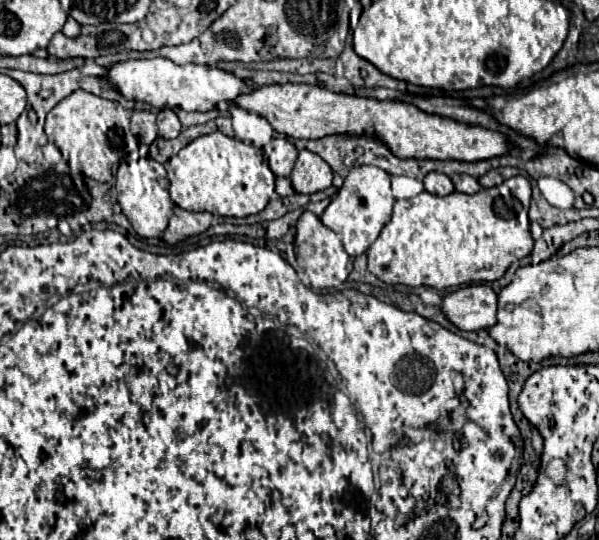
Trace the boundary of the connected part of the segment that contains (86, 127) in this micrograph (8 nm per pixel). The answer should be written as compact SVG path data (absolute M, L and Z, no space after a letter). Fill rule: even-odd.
M77 90L65 100L61 100L49 114L45 122L45 134L49 142L55 142L62 156L68 161L71 173L80 173L97 182L111 182L111 166L127 156L127 132L129 114L115 102L95 96L85 90Z

